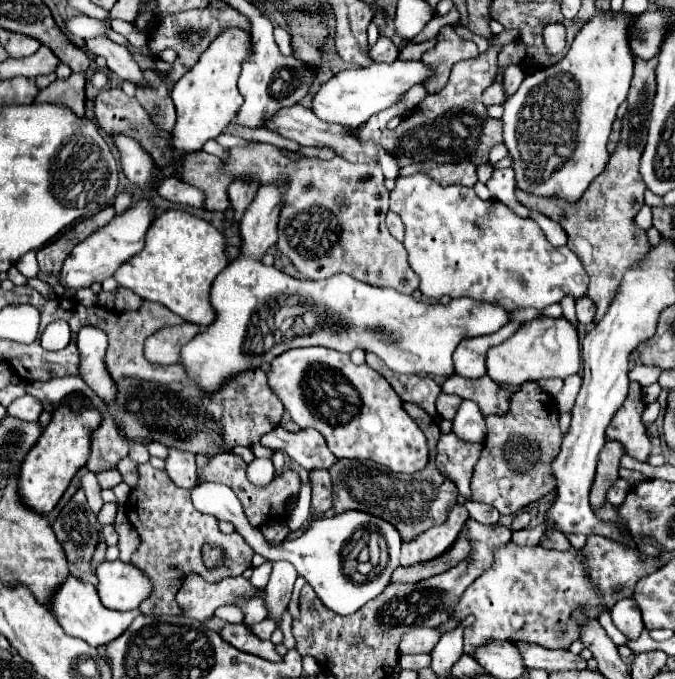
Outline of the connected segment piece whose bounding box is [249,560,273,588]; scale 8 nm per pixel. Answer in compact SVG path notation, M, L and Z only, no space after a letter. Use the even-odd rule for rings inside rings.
M263 562L259 568L253 568L253 576L249 578L251 580L251 584L255 586L255 588L265 588L267 586L267 580L269 580L269 574L271 574L271 564L273 562Z

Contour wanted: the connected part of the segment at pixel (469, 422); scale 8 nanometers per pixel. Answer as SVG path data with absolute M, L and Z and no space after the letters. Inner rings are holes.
M463 400L463 404L459 406L455 418L453 418L453 426L451 426L453 434L459 436L459 440L467 440L473 444L481 444L485 440L485 416L483 412L479 412L479 404L471 402L471 400Z

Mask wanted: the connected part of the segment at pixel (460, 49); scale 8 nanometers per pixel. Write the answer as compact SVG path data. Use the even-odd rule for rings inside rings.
M447 24L441 28L441 32L437 34L437 44L427 50L423 54L425 64L431 68L431 76L425 80L425 88L429 94L439 92L447 80L449 80L449 72L451 66L459 60L469 60L477 56L477 46L469 40L463 40L455 34L453 26Z

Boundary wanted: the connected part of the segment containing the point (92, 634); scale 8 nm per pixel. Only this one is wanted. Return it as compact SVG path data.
M67 576L67 580L57 588L57 592L53 592L47 608L51 610L51 614L57 618L59 626L69 634L69 636L77 636L85 642L89 642L91 646L101 646L101 644L109 644L111 640L115 640L115 632L125 630L129 624L135 619L135 616L143 614L141 610L135 612L115 612L109 610L101 604L97 590L93 584L81 582L75 576Z

